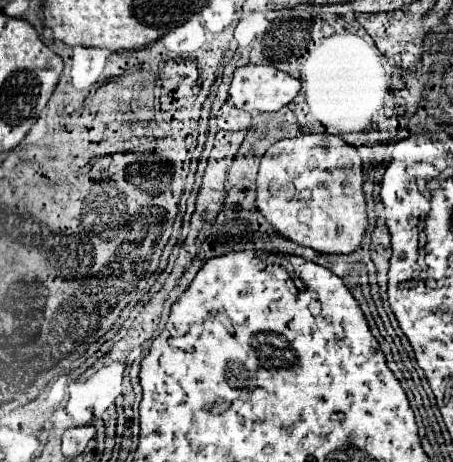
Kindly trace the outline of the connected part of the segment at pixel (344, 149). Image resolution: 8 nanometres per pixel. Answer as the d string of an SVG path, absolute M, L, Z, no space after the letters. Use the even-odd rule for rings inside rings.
M300 132L293 139L283 139L261 159L257 177L257 207L285 239L313 247L319 253L353 253L367 229L361 159L339 135Z

